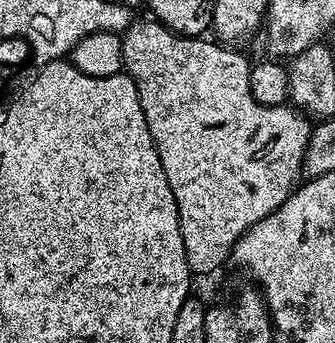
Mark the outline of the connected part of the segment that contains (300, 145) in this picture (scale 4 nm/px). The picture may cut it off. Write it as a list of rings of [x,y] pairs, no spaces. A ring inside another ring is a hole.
[[[148,18],[138,19],[129,25],[121,36],[123,46],[124,71],[135,82],[135,90],[139,90],[139,102],[143,106],[143,114],[147,118],[147,130],[151,130],[151,138],[157,147],[159,162],[163,162],[163,174],[167,174],[167,182],[171,182],[171,194],[175,194],[177,213],[179,214],[179,230],[183,234],[183,250],[187,254],[187,266],[194,277],[209,276],[217,272],[226,263],[230,263],[233,247],[239,242],[247,229],[255,226],[267,214],[279,210],[283,202],[298,187],[302,179],[301,167],[307,154],[311,124],[298,109],[292,106],[263,106],[255,102],[255,94],[251,94],[251,60],[233,46],[222,46],[213,38],[198,38],[196,36],[179,36],[166,28],[160,20]]]

